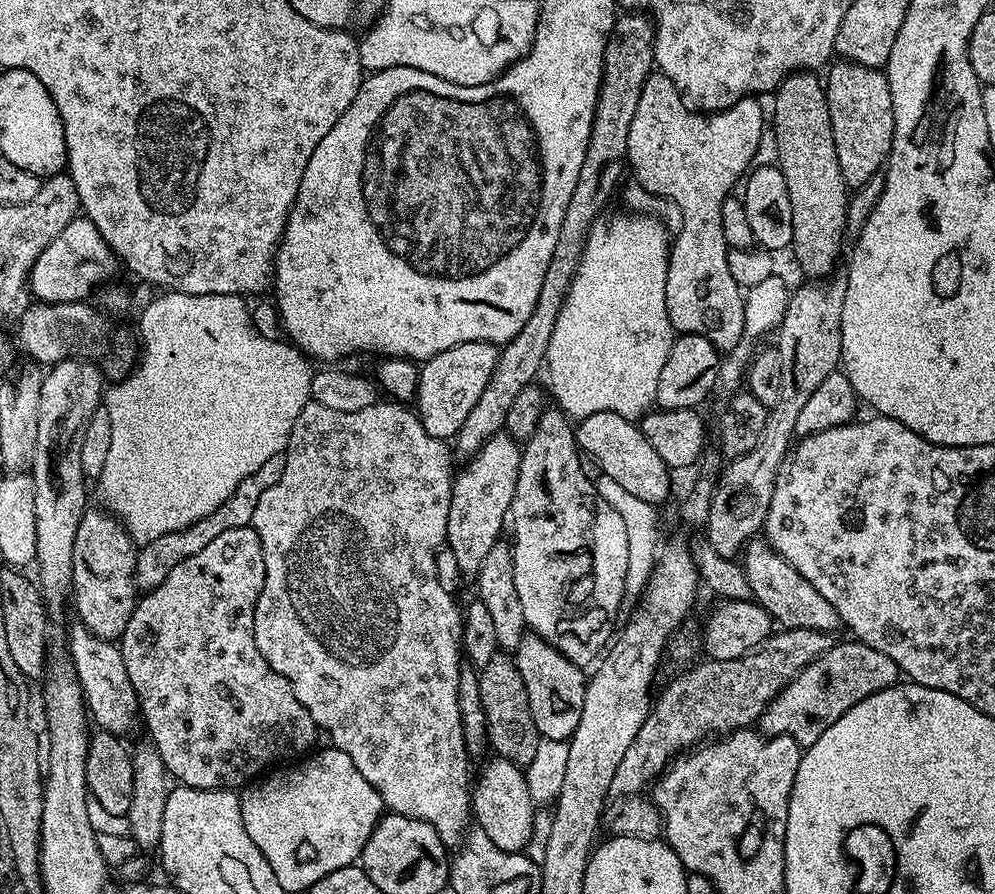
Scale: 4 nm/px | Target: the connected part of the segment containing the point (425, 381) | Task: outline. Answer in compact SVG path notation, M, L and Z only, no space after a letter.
M462 342L423 361L419 369L420 380L416 383L414 411L426 434L445 442L456 437L470 410L474 410L474 402L478 402L482 390L486 390L486 382L490 382L490 374L494 374L497 355L497 345Z

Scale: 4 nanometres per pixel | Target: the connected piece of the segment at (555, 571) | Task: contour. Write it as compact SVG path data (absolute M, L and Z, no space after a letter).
M545 407L538 430L534 430L520 454L518 482L510 509L510 532L512 528L516 535L512 544L514 590L518 590L518 602L522 602L525 625L547 644L553 644L570 662L588 666L609 647L617 627L616 619L622 613L628 547L622 517L610 502L597 494L594 481L582 474L580 453L573 421L559 407Z

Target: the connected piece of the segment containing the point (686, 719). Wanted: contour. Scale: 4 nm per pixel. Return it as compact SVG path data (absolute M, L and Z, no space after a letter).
M785 628L773 631L761 647L742 658L704 658L701 664L676 677L660 697L655 697L642 730L630 742L630 750L622 754L622 762L614 770L614 782L610 782L611 795L627 798L643 793L643 788L645 791L660 777L675 757L703 745L709 738L755 725L772 699L810 662L830 651L833 643L831 632Z

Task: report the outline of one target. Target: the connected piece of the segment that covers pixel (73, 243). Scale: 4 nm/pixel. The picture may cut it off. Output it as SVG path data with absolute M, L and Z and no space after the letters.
M77 218L71 220L38 254L38 262L34 262L30 277L30 292L37 301L45 304L57 304L58 302L74 302L75 300L87 301L88 295L99 286L103 280L108 280L118 269L116 253L102 238L102 234L87 220Z

